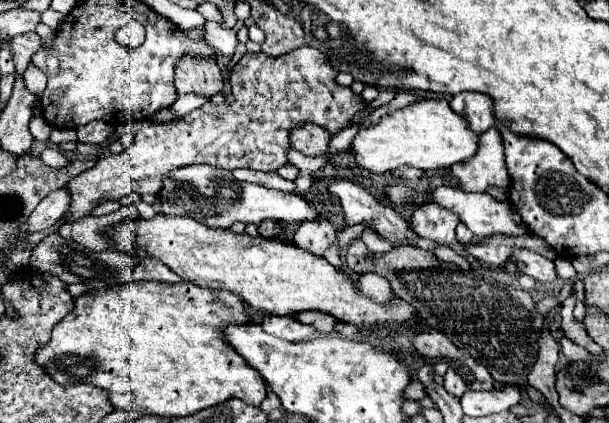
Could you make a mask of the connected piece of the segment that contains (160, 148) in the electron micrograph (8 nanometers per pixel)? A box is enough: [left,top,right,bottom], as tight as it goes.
[65,46,367,222]

